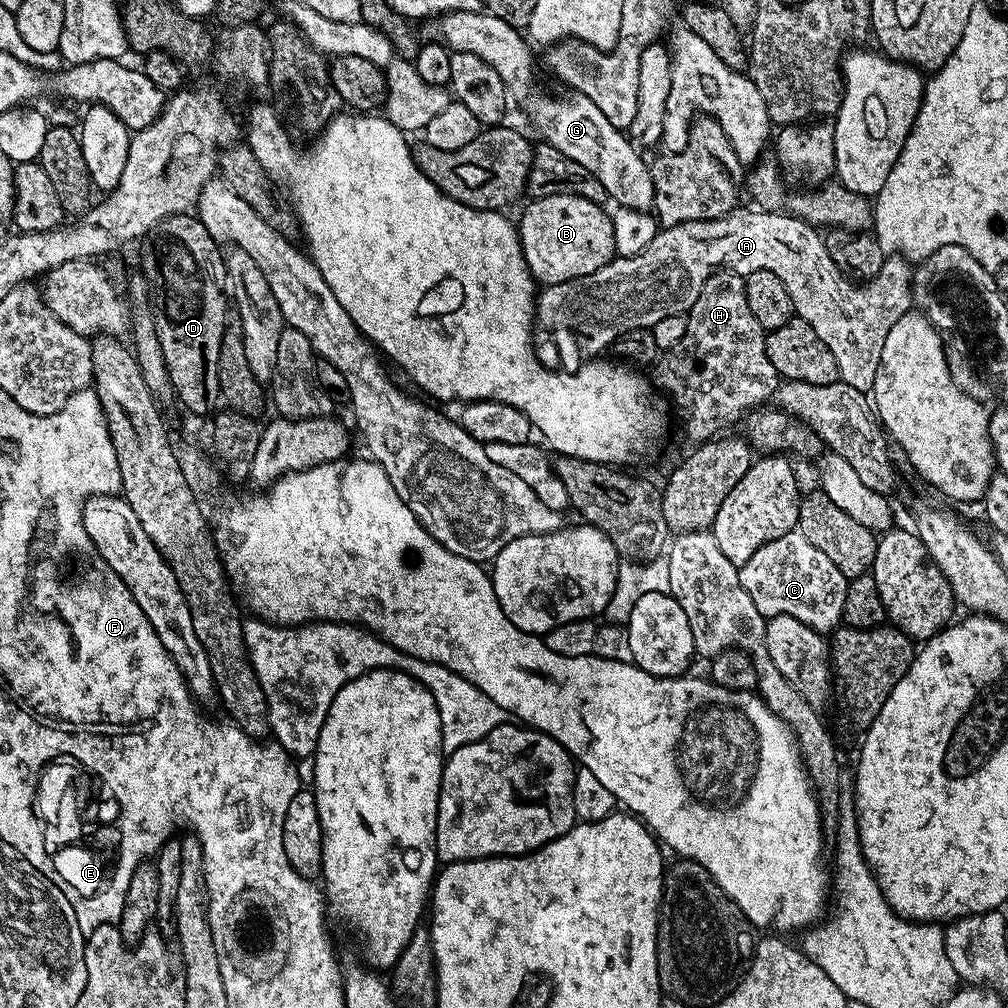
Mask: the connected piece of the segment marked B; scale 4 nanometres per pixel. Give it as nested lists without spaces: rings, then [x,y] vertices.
[[[554,194],[533,199],[532,204],[524,208],[518,219],[518,231],[522,254],[526,258],[528,273],[541,285],[561,284],[567,280],[577,280],[586,274],[594,274],[594,270],[602,270],[616,256],[614,246],[614,226],[612,217],[599,204],[590,202],[590,198],[582,198],[574,194]]]

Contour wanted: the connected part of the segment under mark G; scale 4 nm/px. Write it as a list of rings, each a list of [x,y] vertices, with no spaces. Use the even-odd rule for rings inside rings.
[[[483,11],[446,12],[439,20],[439,39],[452,52],[469,52],[482,58],[482,62],[498,70],[505,88],[524,96],[524,108],[532,115],[533,126],[544,135],[541,136],[543,143],[554,146],[554,150],[562,150],[562,154],[574,158],[578,166],[586,166],[619,207],[632,208],[636,212],[648,212],[653,207],[655,194],[649,165],[646,160],[644,164],[632,140],[611,125],[590,98],[579,94],[552,97],[532,92],[532,52],[528,49],[529,41],[517,29],[502,22],[502,18]]]

